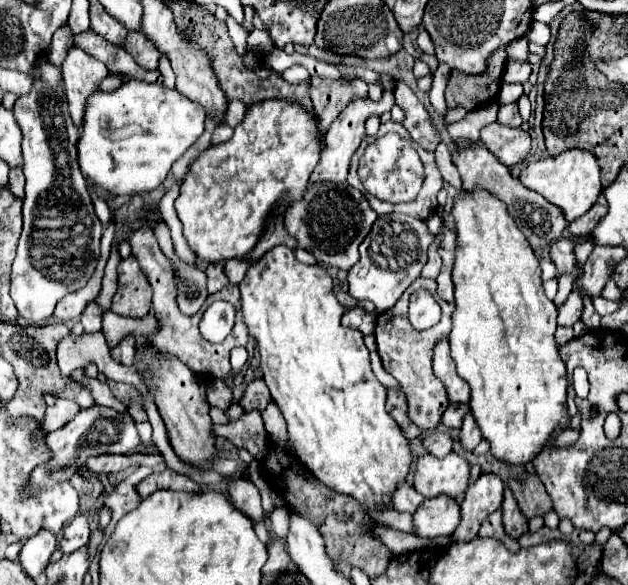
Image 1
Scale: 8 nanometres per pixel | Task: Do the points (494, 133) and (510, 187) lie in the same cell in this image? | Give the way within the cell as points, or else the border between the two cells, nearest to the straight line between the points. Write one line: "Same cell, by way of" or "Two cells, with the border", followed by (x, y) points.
Two cells, with the border (481, 143), (487, 147), (489, 152), (492, 152), (497, 157), (501, 164), (511, 168)

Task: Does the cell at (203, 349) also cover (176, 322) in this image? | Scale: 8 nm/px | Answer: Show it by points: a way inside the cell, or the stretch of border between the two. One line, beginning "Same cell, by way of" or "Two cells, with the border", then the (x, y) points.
Same cell, by way of (183, 342)

